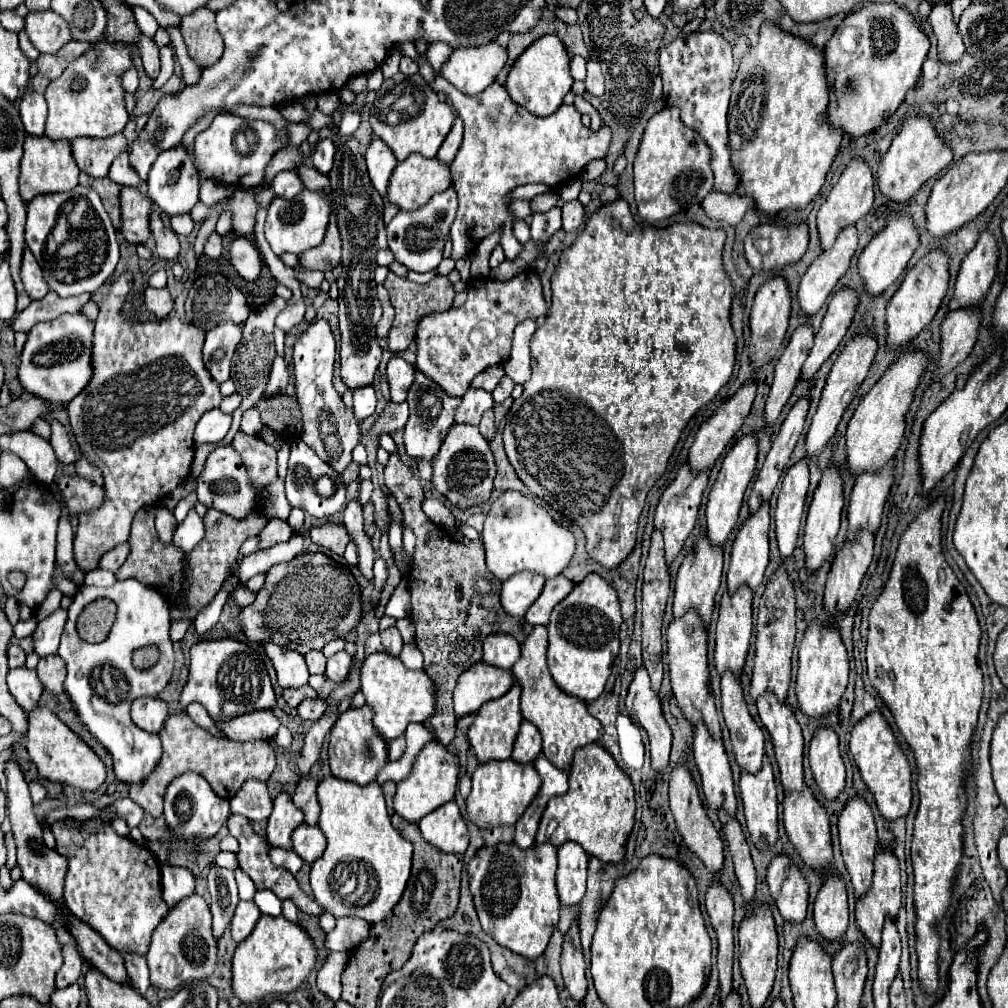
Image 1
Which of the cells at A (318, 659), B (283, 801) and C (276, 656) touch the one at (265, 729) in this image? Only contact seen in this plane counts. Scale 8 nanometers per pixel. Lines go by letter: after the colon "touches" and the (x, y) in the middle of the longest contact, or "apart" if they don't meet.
A: apart
B: apart
C: apart

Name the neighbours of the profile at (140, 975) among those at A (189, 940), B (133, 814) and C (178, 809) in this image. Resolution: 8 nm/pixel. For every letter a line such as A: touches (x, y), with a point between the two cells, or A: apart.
A: touches (148, 970)
B: apart
C: apart

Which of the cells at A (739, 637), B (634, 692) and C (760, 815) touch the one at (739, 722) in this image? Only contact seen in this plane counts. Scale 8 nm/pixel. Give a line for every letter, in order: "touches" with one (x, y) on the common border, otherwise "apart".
A: touches (731, 671)
B: apart
C: touches (754, 772)

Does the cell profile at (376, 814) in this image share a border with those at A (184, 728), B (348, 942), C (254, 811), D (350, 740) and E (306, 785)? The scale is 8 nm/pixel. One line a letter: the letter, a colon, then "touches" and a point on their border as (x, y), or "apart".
A: apart
B: touches (357, 917)
C: apart
D: touches (351, 781)
E: touches (318, 802)

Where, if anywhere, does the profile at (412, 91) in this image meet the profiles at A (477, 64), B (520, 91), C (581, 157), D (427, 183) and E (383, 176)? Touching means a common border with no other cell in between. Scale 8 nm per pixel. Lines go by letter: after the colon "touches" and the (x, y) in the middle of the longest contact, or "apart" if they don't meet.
A: apart
B: apart
C: touches (452, 107)
D: touches (418, 154)
E: touches (389, 147)

